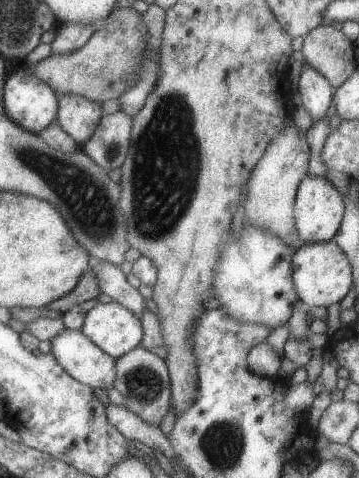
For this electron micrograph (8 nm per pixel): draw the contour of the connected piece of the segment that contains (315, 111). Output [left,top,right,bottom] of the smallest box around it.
[297,62,333,122]

